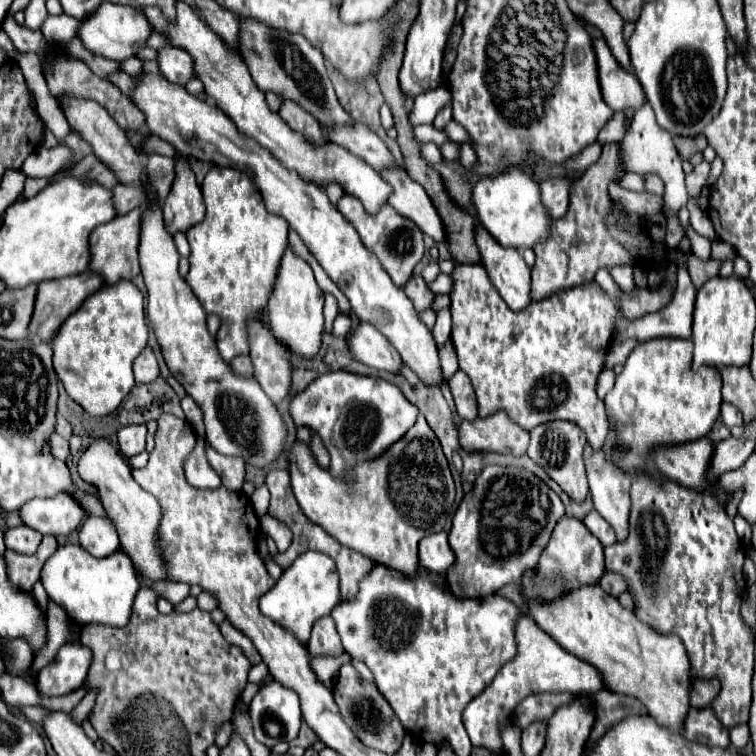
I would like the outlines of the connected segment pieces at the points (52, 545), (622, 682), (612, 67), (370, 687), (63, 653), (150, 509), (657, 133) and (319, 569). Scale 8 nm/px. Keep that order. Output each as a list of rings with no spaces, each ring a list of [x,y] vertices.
[[[43,536],[43,542],[39,550],[31,556],[25,554],[13,554],[5,552],[5,562],[7,562],[7,572],[13,584],[19,584],[19,588],[31,590],[33,584],[39,580],[39,572],[45,564],[45,560],[57,550],[57,540],[53,536]]]
[[[601,586],[581,588],[581,592],[565,596],[557,608],[533,604],[527,612],[563,650],[591,664],[601,674],[605,690],[641,700],[657,724],[665,724],[675,734],[681,734],[681,724],[689,712],[693,678],[689,656],[679,636],[663,634],[649,624],[641,624],[633,610],[605,596]]]
[[[593,38],[593,48],[597,56],[597,76],[603,100],[613,110],[625,110],[625,108],[639,108],[645,102],[645,94],[641,92],[639,80],[633,76],[633,72],[625,72],[613,60],[613,54],[609,52],[605,40]]]
[[[353,668],[347,672],[339,672],[339,680],[333,688],[333,696],[335,702],[339,706],[341,718],[343,722],[355,732],[355,736],[369,748],[375,748],[379,752],[397,752],[397,748],[403,742],[405,730],[401,726],[401,722],[397,720],[393,708],[389,706],[389,702],[381,696],[381,692],[377,690],[375,684],[365,682]]]
[[[79,642],[63,644],[57,656],[39,672],[37,688],[47,696],[63,696],[79,688],[93,662],[93,652]]]
[[[99,440],[99,442],[89,444],[83,450],[83,454],[77,462],[77,470],[85,482],[89,482],[97,488],[103,508],[117,528],[121,548],[125,548],[125,552],[129,554],[129,558],[133,560],[135,568],[141,572],[141,576],[145,576],[147,580],[167,580],[165,562],[161,560],[161,556],[159,556],[161,552],[157,546],[157,524],[161,520],[159,504],[149,492],[145,492],[133,480],[131,468],[127,466],[125,458],[109,442]]]
[[[643,104],[643,108],[639,108],[635,112],[635,118],[633,118],[633,124],[629,128],[629,132],[625,134],[625,138],[619,142],[619,154],[621,156],[621,166],[625,172],[637,172],[637,174],[643,174],[643,166],[649,166],[647,170],[651,174],[657,174],[663,182],[665,182],[665,208],[667,212],[673,212],[677,214],[681,206],[685,206],[689,202],[689,194],[687,194],[687,188],[685,188],[685,174],[681,170],[681,156],[679,152],[675,150],[675,144],[673,144],[673,138],[669,132],[665,132],[663,128],[659,128],[659,124],[655,122],[655,114],[651,110],[649,104]]]
[[[309,550],[309,552],[299,554],[297,560],[283,572],[283,576],[277,580],[277,584],[259,600],[259,608],[273,622],[291,630],[307,646],[309,632],[311,632],[311,626],[315,624],[315,620],[331,614],[331,610],[339,602],[341,602],[339,572],[335,568],[335,562],[327,554]]]

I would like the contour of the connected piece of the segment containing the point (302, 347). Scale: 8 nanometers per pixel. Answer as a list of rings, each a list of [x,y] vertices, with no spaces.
[[[291,250],[283,254],[273,296],[269,300],[269,330],[291,354],[311,360],[317,356],[323,338],[323,302],[325,294],[317,286],[311,266]]]

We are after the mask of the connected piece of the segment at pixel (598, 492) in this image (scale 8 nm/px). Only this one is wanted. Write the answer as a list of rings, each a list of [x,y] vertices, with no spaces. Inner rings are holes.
[[[589,444],[585,448],[585,462],[587,462],[587,476],[589,476],[589,488],[593,494],[595,510],[613,526],[613,530],[617,534],[617,542],[627,540],[627,536],[629,536],[629,508],[631,508],[631,500],[629,500],[631,478],[627,474],[623,474],[621,470],[611,468],[611,464],[605,460],[605,456],[601,456],[601,452],[593,450]]]

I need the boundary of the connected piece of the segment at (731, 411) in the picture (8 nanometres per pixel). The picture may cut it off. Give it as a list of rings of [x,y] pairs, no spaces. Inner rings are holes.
[[[723,404],[721,406],[721,416],[723,416],[723,422],[727,428],[733,428],[733,426],[743,426],[743,416],[741,412],[737,412],[737,408],[733,408],[731,404]]]

